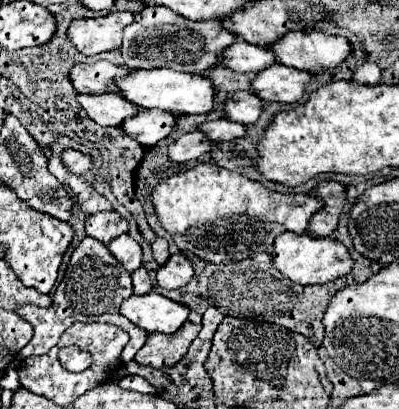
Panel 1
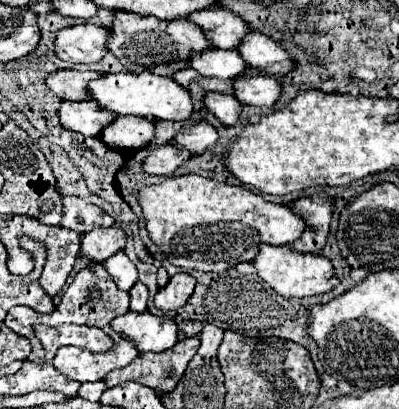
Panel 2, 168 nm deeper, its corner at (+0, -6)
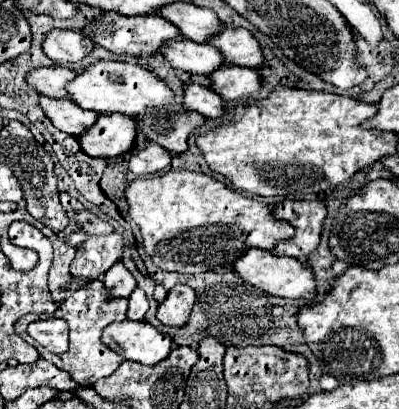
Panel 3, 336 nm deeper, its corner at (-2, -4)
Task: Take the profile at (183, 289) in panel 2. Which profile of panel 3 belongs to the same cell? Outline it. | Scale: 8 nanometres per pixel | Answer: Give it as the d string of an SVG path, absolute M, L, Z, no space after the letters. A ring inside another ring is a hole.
M175 285L157 309L157 319L169 327L183 327L195 303L195 291L187 285Z

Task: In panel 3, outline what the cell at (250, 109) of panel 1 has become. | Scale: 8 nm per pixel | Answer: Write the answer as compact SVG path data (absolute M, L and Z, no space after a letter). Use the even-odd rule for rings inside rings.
M187 83L183 93L185 93L185 97L183 97L185 109L193 109L207 119L223 117L223 113L225 113L223 99L217 93L213 93L209 87L203 87L197 83Z

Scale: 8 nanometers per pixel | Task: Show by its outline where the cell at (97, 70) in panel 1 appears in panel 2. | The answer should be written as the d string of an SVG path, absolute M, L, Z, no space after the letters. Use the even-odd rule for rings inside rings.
M61 69L47 77L47 87L61 99L87 101L87 99L91 99L91 95L87 93L87 83L97 77L101 77L101 75L93 73L93 71Z

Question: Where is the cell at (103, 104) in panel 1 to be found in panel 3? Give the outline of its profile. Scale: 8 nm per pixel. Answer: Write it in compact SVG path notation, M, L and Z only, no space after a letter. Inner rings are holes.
M45 95L39 97L39 105L47 119L61 129L63 133L69 133L73 137L79 137L93 121L97 121L97 113L89 113L87 109L81 109L79 105L73 105L73 101L65 99L49 99Z

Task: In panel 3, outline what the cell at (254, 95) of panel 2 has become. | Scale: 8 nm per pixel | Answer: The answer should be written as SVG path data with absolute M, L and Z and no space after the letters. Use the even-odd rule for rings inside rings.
M221 65L209 75L209 79L211 79L211 89L227 101L255 97L261 87L259 73L249 67Z

